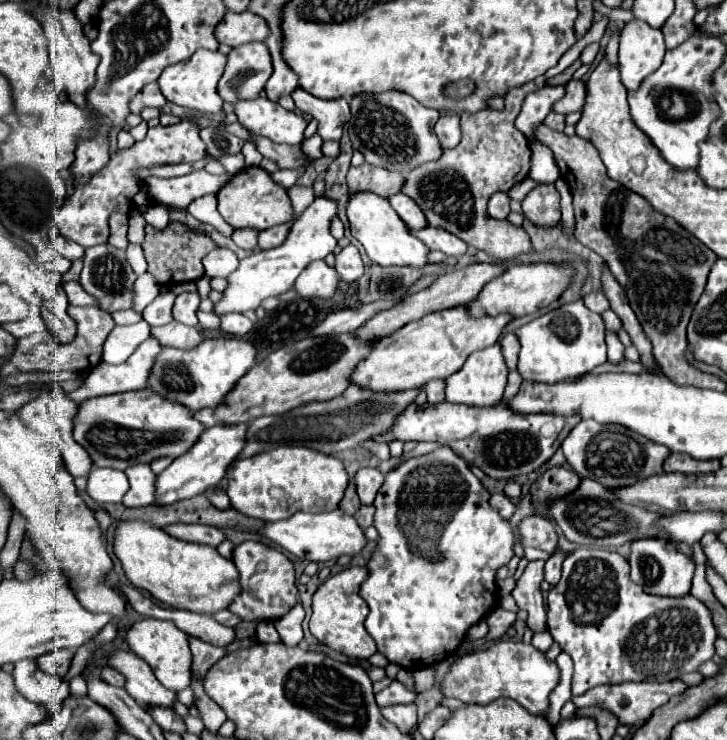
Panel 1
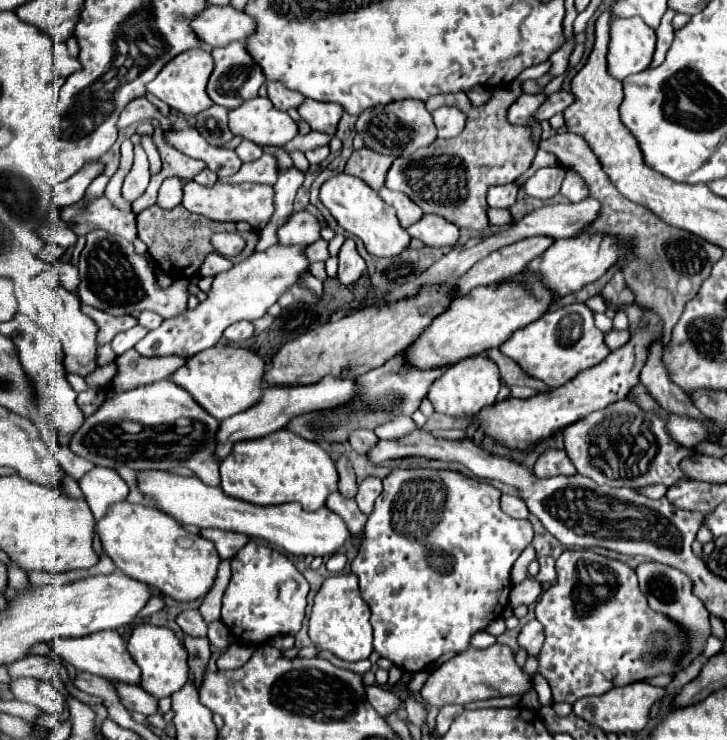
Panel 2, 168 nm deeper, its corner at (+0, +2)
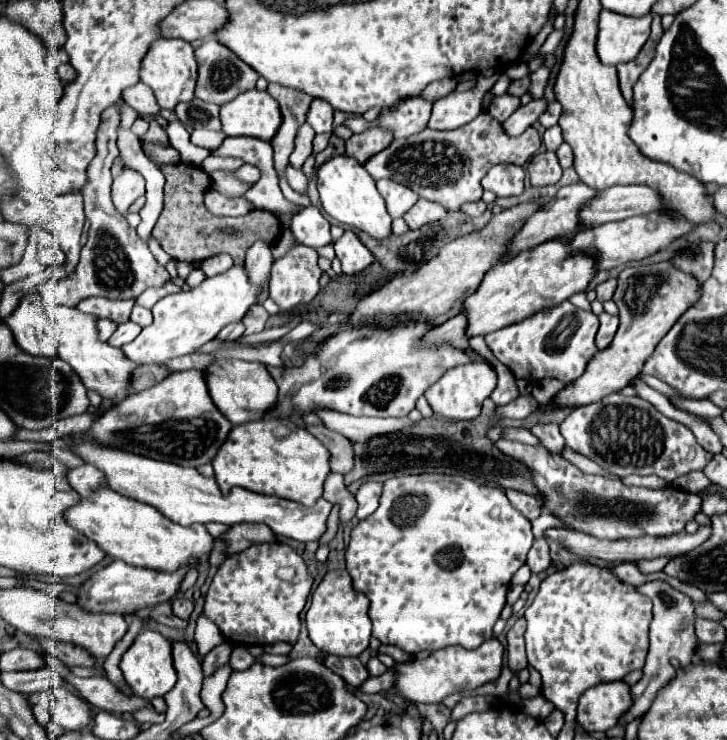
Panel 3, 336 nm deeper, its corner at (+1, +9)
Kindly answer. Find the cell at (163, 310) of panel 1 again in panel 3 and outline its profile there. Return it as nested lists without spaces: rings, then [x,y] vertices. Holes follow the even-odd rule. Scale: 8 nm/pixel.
[[[132,308],[130,320],[140,324],[140,326],[148,326],[148,324],[152,324],[152,312],[146,308]]]

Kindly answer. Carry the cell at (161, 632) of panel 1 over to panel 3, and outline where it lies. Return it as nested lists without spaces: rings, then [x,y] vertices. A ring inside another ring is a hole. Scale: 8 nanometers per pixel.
[[[146,630],[136,636],[132,646],[124,652],[120,660],[120,670],[124,680],[132,688],[132,692],[144,700],[152,700],[156,696],[164,696],[176,684],[176,670],[172,666],[172,642],[166,640],[160,632]]]

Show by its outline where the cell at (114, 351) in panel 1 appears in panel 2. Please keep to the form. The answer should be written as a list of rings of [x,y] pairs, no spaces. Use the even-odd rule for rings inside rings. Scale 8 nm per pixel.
[[[137,325],[137,327],[133,327],[133,329],[125,331],[125,333],[119,333],[119,335],[111,341],[111,347],[113,347],[115,355],[125,353],[127,349],[133,349],[135,343],[141,341],[141,337],[145,337],[145,333],[147,333],[147,329],[141,327],[141,325]]]

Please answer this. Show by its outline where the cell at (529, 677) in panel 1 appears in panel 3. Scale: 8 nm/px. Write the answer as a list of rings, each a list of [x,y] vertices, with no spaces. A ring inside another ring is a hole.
[[[490,638],[488,642],[482,642],[476,650],[464,650],[462,646],[448,646],[442,650],[432,652],[426,660],[410,660],[396,664],[398,690],[412,702],[442,702],[450,694],[460,694],[466,690],[476,690],[488,682],[498,680],[504,660],[504,646]]]

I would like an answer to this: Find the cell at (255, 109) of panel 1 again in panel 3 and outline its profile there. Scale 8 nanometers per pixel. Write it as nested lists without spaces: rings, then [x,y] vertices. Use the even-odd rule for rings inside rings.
[[[248,90],[220,108],[226,136],[254,136],[270,142],[282,122],[282,110],[268,92]]]

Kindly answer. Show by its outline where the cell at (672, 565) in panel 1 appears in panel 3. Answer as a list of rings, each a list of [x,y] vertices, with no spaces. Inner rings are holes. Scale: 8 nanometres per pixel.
[[[664,580],[646,582],[644,586],[638,588],[638,592],[652,600],[654,618],[652,618],[652,624],[650,624],[650,650],[648,650],[648,658],[646,658],[646,666],[644,666],[644,676],[640,678],[638,684],[632,686],[634,704],[620,718],[620,722],[624,722],[624,724],[628,724],[636,716],[644,714],[650,708],[650,704],[654,702],[658,690],[662,686],[666,686],[676,676],[676,668],[672,666],[672,660],[676,660],[684,668],[684,666],[688,666],[694,660],[694,654],[698,650],[698,638],[696,638],[696,632],[694,632],[694,624],[696,624],[694,602],[686,594],[682,594],[676,588],[672,588]]]

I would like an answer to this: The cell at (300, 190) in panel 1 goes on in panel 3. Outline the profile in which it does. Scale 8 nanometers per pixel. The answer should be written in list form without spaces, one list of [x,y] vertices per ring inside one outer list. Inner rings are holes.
[[[306,206],[298,214],[294,214],[290,230],[300,244],[310,248],[320,248],[332,242],[330,224],[316,206]]]

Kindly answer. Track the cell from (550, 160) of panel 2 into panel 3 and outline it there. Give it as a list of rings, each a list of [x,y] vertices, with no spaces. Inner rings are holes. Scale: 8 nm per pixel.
[[[556,124],[556,126],[548,128],[548,130],[544,132],[542,140],[544,140],[544,146],[546,146],[548,150],[558,150],[558,146],[564,142],[564,140],[562,140],[562,132],[560,132],[560,126]]]

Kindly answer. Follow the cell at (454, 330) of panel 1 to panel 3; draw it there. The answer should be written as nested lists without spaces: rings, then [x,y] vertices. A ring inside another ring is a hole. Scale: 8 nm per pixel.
[[[568,234],[562,240],[544,242],[532,250],[520,252],[516,258],[502,260],[488,276],[482,278],[478,290],[464,300],[464,314],[468,314],[468,338],[486,336],[504,326],[522,322],[524,318],[558,306],[576,292],[584,292],[590,278],[594,276],[594,258],[590,254],[574,254],[568,248],[568,240],[574,234]]]

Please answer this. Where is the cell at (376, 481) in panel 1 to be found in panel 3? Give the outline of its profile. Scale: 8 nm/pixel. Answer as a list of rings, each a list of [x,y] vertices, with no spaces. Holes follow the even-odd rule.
[[[366,482],[358,488],[358,492],[356,492],[356,500],[358,500],[356,518],[358,520],[368,518],[378,508],[380,494],[382,494],[382,484],[378,484],[378,482]]]

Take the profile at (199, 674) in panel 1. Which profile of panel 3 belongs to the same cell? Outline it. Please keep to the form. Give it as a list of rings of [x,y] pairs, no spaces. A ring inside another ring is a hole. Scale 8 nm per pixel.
[[[178,598],[178,600],[174,600],[174,602],[172,602],[172,612],[174,612],[178,618],[182,618],[182,620],[188,620],[188,618],[190,618],[190,614],[192,614],[192,610],[194,610],[192,600]]]

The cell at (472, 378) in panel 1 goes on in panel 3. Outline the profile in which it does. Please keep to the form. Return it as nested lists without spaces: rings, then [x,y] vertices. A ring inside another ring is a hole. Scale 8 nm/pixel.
[[[462,364],[446,370],[446,374],[426,390],[426,400],[432,406],[434,414],[450,420],[474,420],[480,416],[482,402],[496,388],[496,372],[490,364]]]

